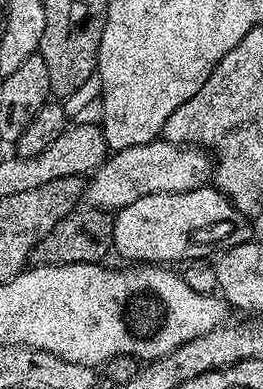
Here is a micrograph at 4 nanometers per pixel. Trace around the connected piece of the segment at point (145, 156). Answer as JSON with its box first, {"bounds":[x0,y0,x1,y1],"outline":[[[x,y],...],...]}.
{"bounds":[83,140,211,212],"outline":[[[158,140],[110,153],[86,181],[83,198],[92,209],[116,212],[143,196],[187,192],[206,185],[210,178],[211,158],[206,151]]]}

